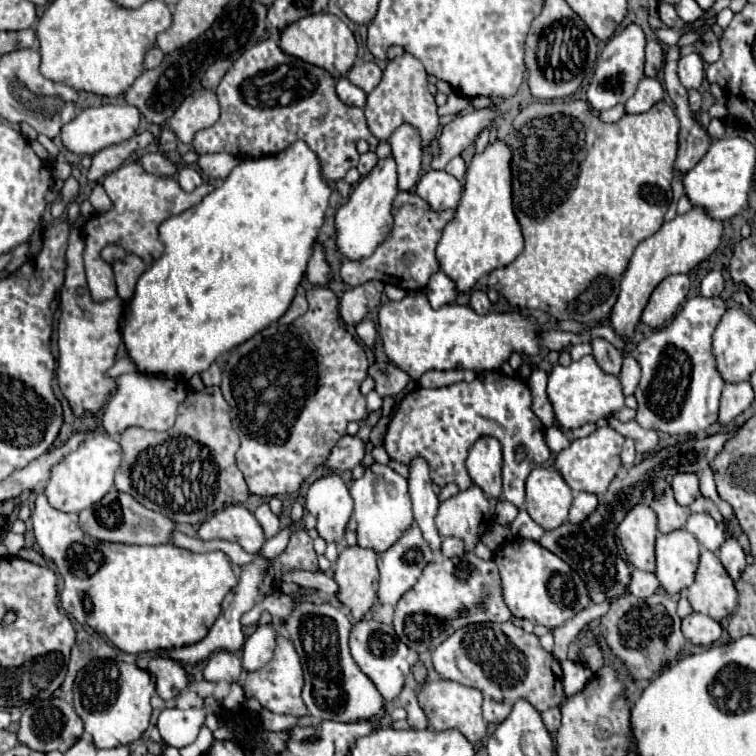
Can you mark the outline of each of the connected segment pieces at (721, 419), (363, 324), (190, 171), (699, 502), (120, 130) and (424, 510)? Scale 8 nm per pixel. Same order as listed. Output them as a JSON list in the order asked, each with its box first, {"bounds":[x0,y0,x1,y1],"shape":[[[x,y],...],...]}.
[{"bounds":[718,381,754,425],"shape":[[[748,381],[742,383],[726,383],[720,399],[720,413],[718,413],[718,423],[728,425],[734,421],[744,409],[748,409],[754,401],[754,391]]]},{"bounds":[356,319,376,347],"shape":[[[364,319],[364,321],[360,321],[360,323],[356,325],[356,333],[358,333],[358,337],[360,337],[366,345],[374,347],[374,339],[376,339],[376,325],[374,325],[372,319]]]},{"bounds":[176,165,202,191],"shape":[[[190,165],[182,167],[178,171],[178,177],[176,179],[178,179],[178,183],[180,183],[180,187],[184,191],[194,191],[196,187],[202,185],[202,173],[196,167],[190,167]]]},{"bounds":[688,495,722,521],"shape":[[[702,495],[688,507],[688,511],[690,513],[706,513],[706,515],[714,517],[716,521],[722,521],[722,515],[720,515],[716,503],[712,499],[708,499],[708,497],[702,497]]]},{"bounds":[62,105,140,155],"shape":[[[102,105],[102,107],[88,107],[80,111],[68,125],[62,129],[62,143],[66,149],[78,155],[94,155],[104,147],[118,145],[128,141],[136,135],[140,123],[140,111],[132,105]]]},{"bounds":[410,459,442,555],"shape":[[[414,459],[410,463],[410,497],[412,497],[412,511],[414,511],[414,519],[416,525],[420,527],[424,539],[428,541],[430,549],[440,555],[440,545],[442,545],[442,537],[436,531],[434,525],[434,517],[436,517],[436,509],[440,505],[436,493],[430,487],[430,475],[428,475],[428,465],[424,459]]]}]

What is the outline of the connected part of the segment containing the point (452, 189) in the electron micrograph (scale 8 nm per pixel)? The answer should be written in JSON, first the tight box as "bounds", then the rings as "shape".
{"bounds":[416,171,462,211],"shape":[[[426,171],[418,185],[416,193],[434,209],[434,211],[444,211],[444,209],[456,209],[462,193],[462,183],[452,177],[446,171]]]}

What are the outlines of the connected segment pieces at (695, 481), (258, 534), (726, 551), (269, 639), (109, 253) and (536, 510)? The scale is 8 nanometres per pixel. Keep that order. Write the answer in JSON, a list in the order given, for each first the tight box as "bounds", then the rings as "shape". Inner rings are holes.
[{"bounds":[672,473,700,507],"shape":[[[678,473],[672,479],[674,497],[682,507],[688,507],[700,495],[700,479],[696,473]]]},{"bounds":[198,505,266,553],"shape":[[[228,505],[226,509],[212,515],[210,521],[202,523],[198,537],[236,541],[246,553],[258,553],[266,541],[262,525],[256,517],[242,505]]]},{"bounds":[718,537,746,581],"shape":[[[728,537],[726,543],[718,551],[718,557],[720,557],[724,569],[728,571],[728,575],[732,577],[732,581],[738,581],[740,573],[746,567],[746,555],[744,555],[742,547],[738,545],[738,541],[732,539],[732,537]]]},{"bounds":[242,625,276,673],"shape":[[[264,625],[258,627],[244,643],[244,653],[242,653],[242,667],[244,671],[252,673],[272,659],[274,653],[274,643],[276,641],[276,627],[274,625]]]},{"bounds":[101,245,126,263],"shape":[[[108,245],[101,251],[101,257],[108,263],[112,263],[115,260],[123,259],[126,255],[126,251],[118,245]]]},{"bounds":[526,467,572,529],"shape":[[[536,467],[526,479],[526,511],[544,529],[556,529],[568,519],[572,489],[556,469]]]}]

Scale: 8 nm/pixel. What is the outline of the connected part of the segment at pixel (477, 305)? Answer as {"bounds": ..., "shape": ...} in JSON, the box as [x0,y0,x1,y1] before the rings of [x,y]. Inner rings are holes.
{"bounds":[470,289,492,315],"shape":[[[476,289],[476,291],[472,291],[472,295],[470,295],[470,307],[472,307],[478,315],[484,315],[484,313],[490,311],[492,303],[490,303],[490,299],[486,297],[486,293],[484,293],[482,289]]]}

